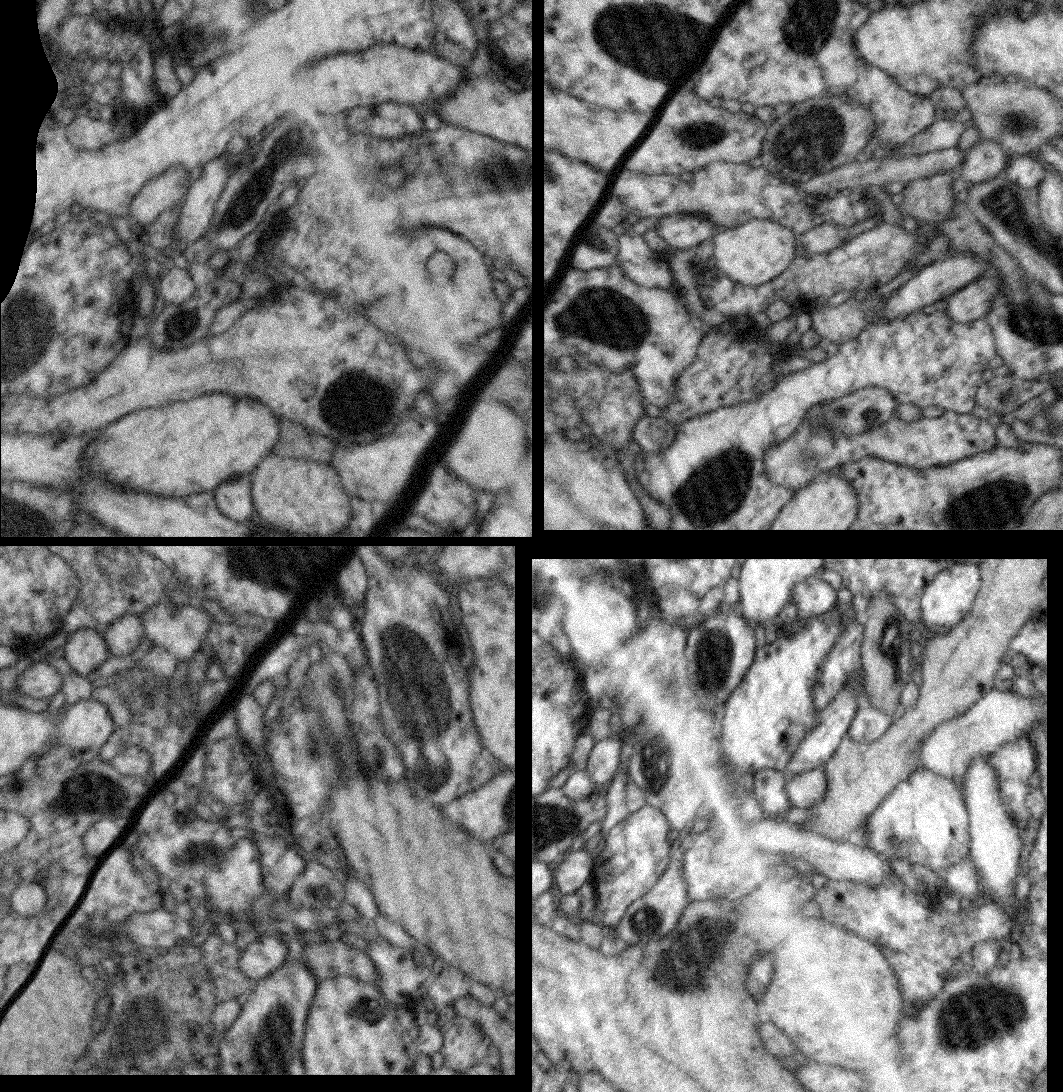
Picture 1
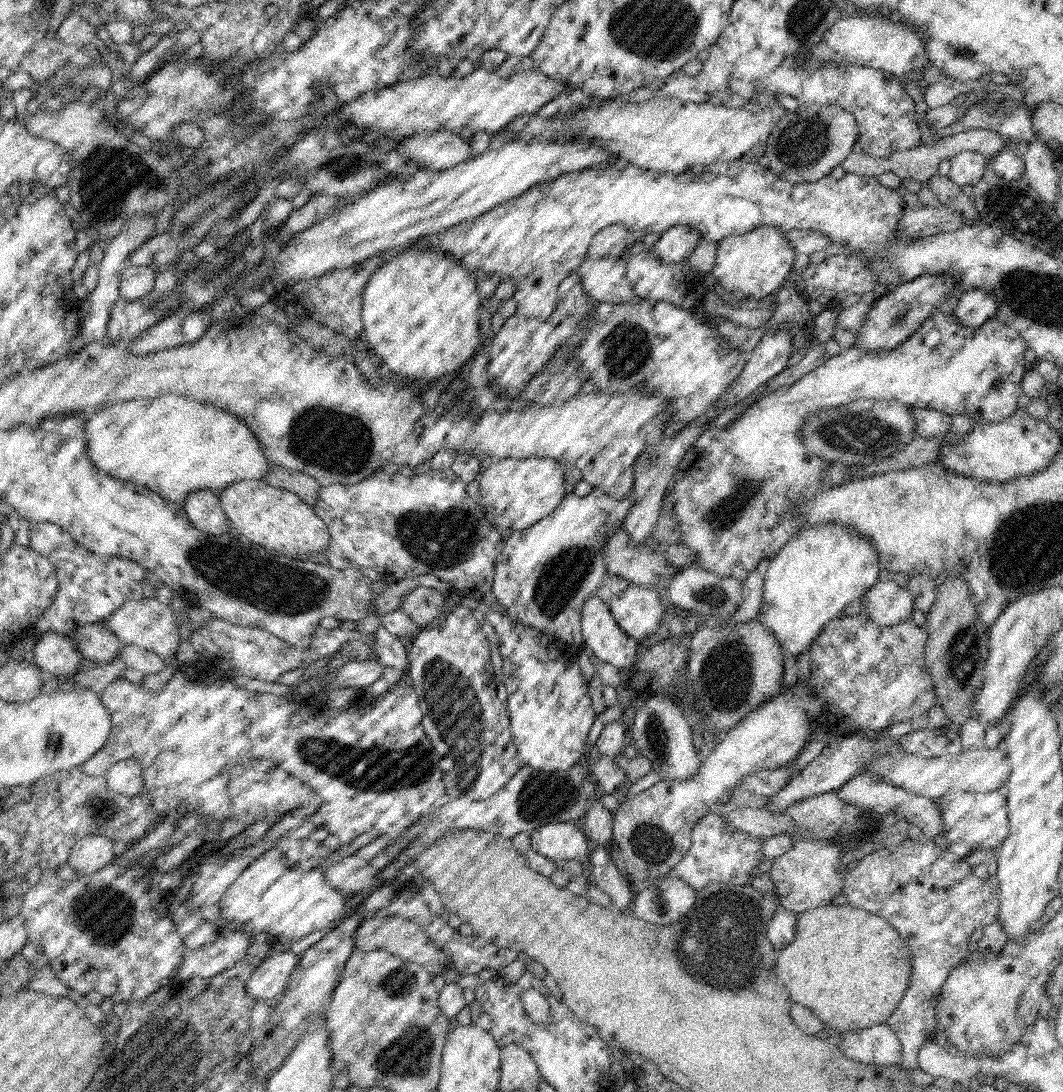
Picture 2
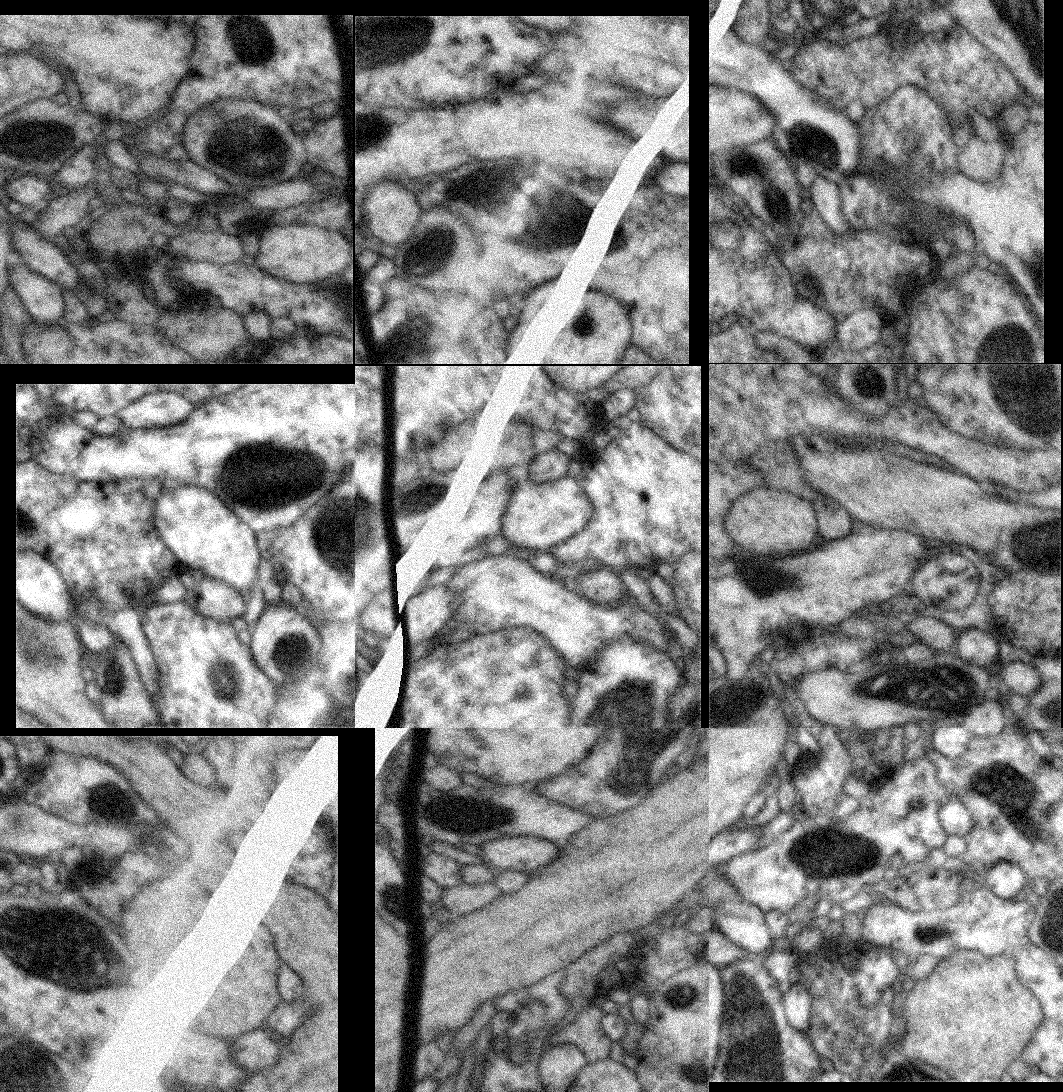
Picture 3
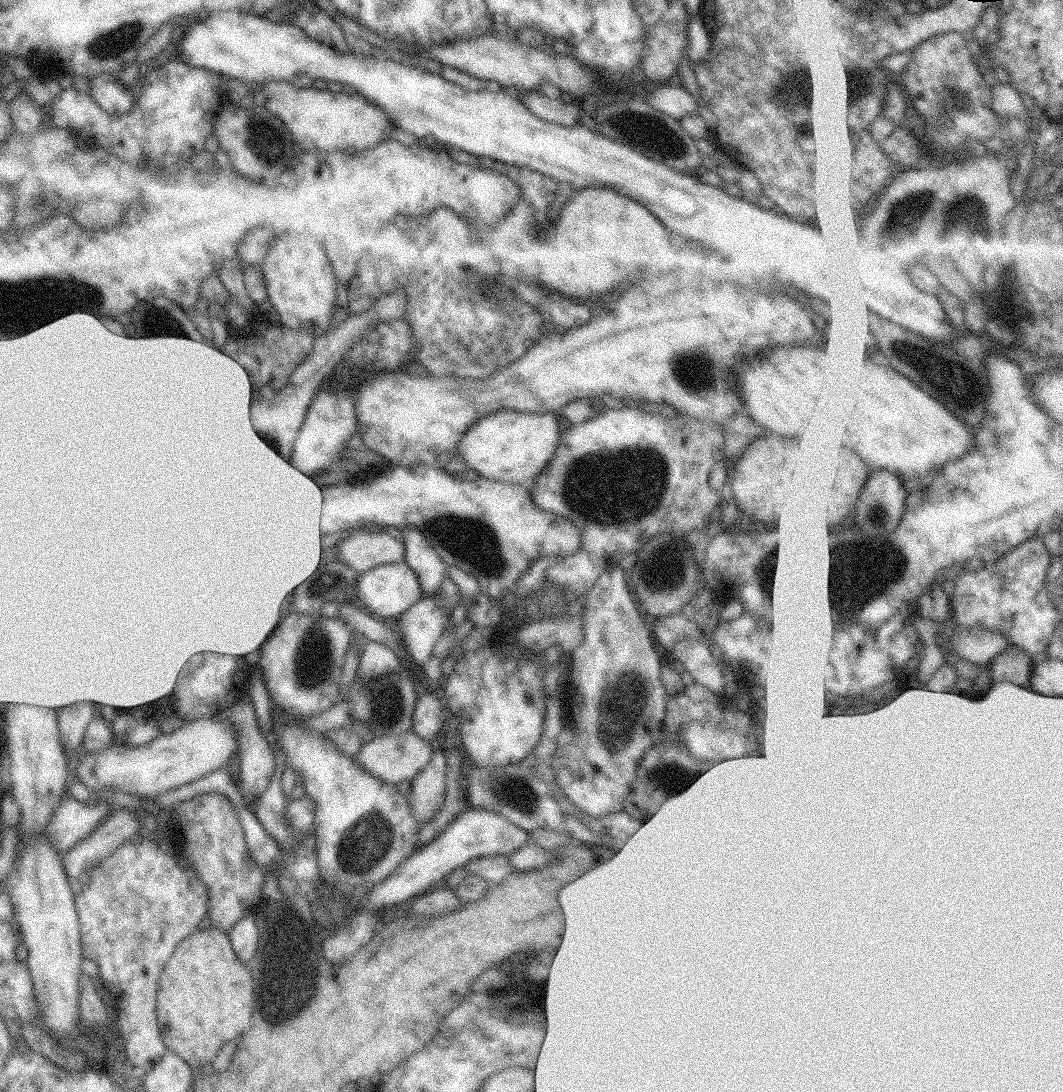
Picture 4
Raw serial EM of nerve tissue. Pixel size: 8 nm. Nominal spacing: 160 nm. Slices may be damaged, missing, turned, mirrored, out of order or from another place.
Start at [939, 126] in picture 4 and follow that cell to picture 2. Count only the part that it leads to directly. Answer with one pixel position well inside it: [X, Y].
[137, 10]

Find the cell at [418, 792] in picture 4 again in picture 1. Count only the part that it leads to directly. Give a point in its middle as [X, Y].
[576, 869]

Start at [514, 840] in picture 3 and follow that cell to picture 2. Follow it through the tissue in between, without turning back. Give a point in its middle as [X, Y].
[558, 842]

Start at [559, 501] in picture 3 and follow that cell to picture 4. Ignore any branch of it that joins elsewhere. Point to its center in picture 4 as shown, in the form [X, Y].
[506, 445]

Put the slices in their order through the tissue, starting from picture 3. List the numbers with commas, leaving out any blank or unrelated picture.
3, 1, 2, 4

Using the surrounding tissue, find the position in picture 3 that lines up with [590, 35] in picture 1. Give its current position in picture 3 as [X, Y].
[438, 39]

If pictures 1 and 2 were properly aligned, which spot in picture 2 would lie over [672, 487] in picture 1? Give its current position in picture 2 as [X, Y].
[665, 515]

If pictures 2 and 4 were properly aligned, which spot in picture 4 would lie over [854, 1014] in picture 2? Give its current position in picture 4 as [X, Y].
[189, 1046]

